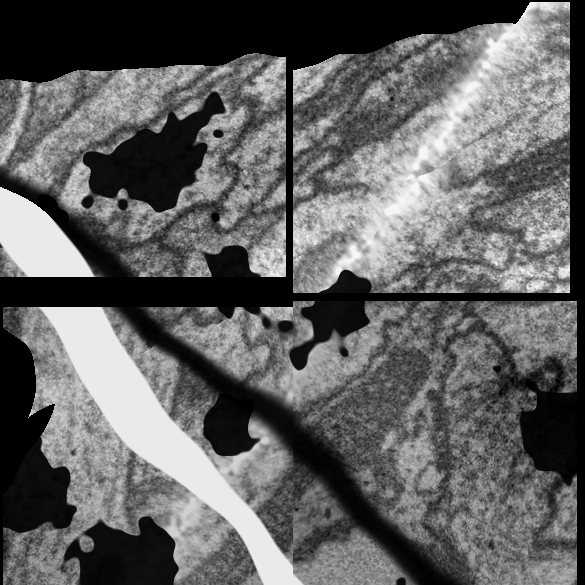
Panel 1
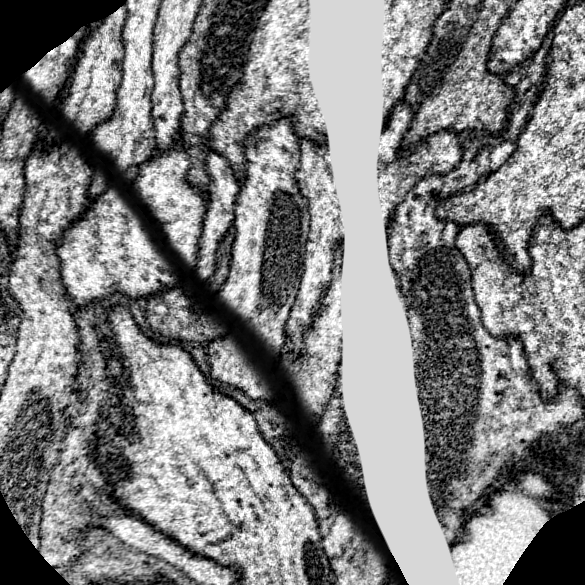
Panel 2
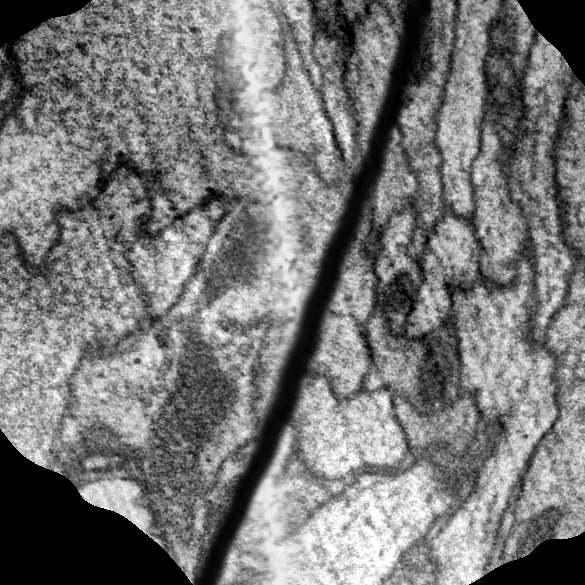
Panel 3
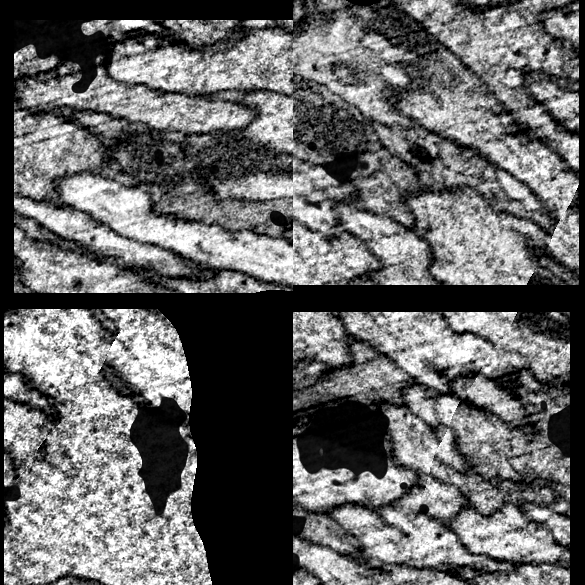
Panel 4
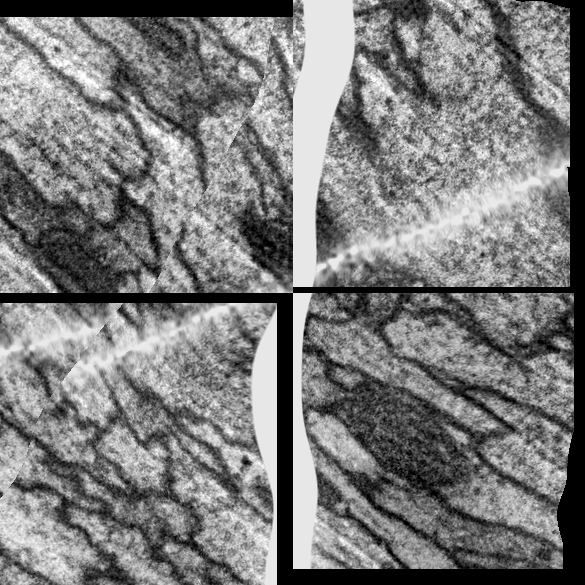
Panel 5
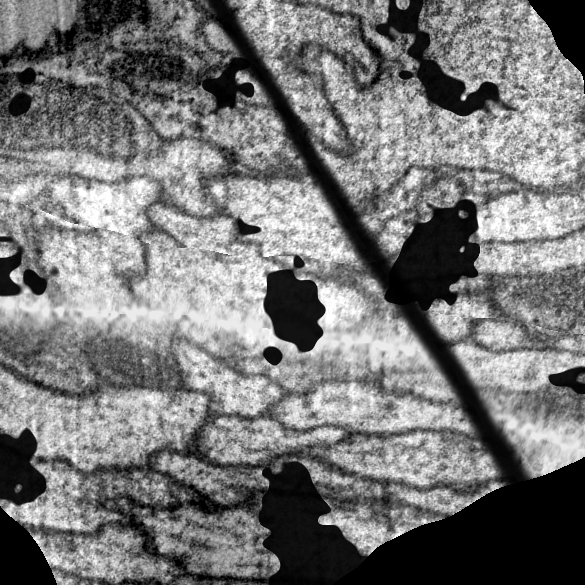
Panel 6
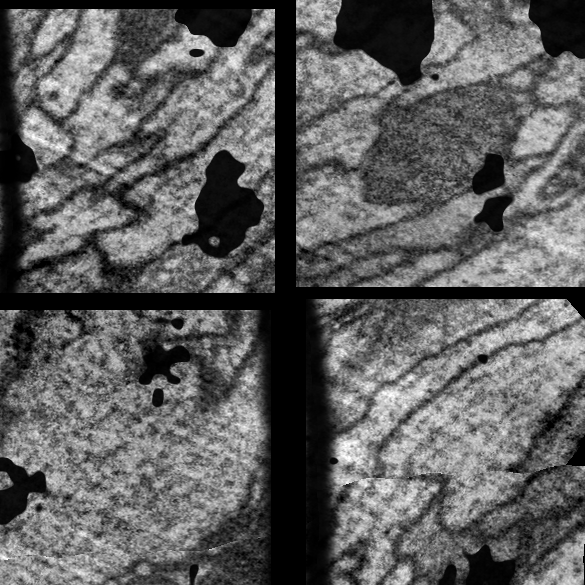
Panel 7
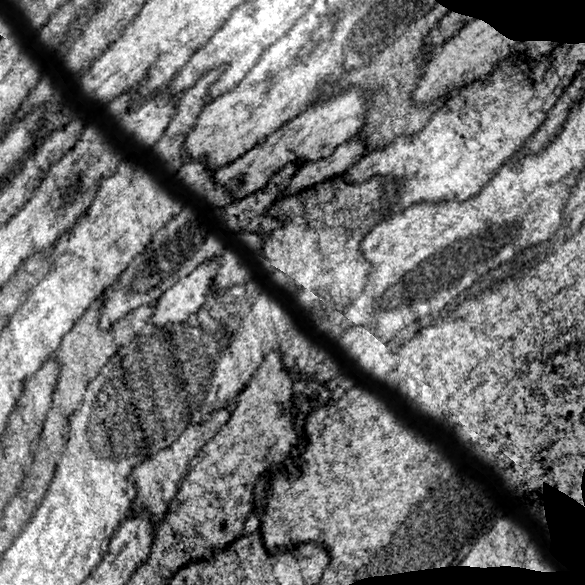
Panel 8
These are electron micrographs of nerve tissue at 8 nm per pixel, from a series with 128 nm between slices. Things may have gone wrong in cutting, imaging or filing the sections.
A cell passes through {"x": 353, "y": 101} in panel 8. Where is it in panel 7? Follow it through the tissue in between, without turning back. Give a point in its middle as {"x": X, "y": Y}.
{"x": 94, "y": 47}

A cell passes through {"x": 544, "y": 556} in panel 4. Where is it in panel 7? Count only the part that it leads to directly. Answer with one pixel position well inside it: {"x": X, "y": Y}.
{"x": 37, "y": 143}

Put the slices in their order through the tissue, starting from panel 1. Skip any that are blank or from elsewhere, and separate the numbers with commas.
1, 2, 3, 6, 4, 5, 7, 8

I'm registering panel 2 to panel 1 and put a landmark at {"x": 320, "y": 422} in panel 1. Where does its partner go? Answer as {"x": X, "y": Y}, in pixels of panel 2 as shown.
{"x": 333, "y": 373}

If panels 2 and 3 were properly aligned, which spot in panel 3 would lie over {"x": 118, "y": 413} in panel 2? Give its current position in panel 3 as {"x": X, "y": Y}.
{"x": 478, "y": 499}

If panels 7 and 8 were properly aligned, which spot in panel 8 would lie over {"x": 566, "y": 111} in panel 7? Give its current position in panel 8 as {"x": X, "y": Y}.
{"x": 182, "y": 294}

